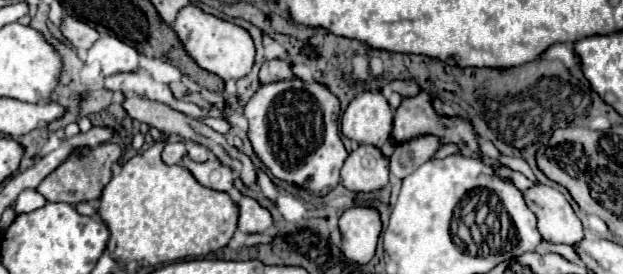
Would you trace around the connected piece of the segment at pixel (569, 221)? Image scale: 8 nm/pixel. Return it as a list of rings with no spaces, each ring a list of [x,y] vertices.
[[[534,184],[524,192],[524,198],[528,206],[532,206],[532,212],[538,216],[538,230],[542,238],[568,246],[576,246],[584,240],[580,218],[558,190],[544,184]]]

